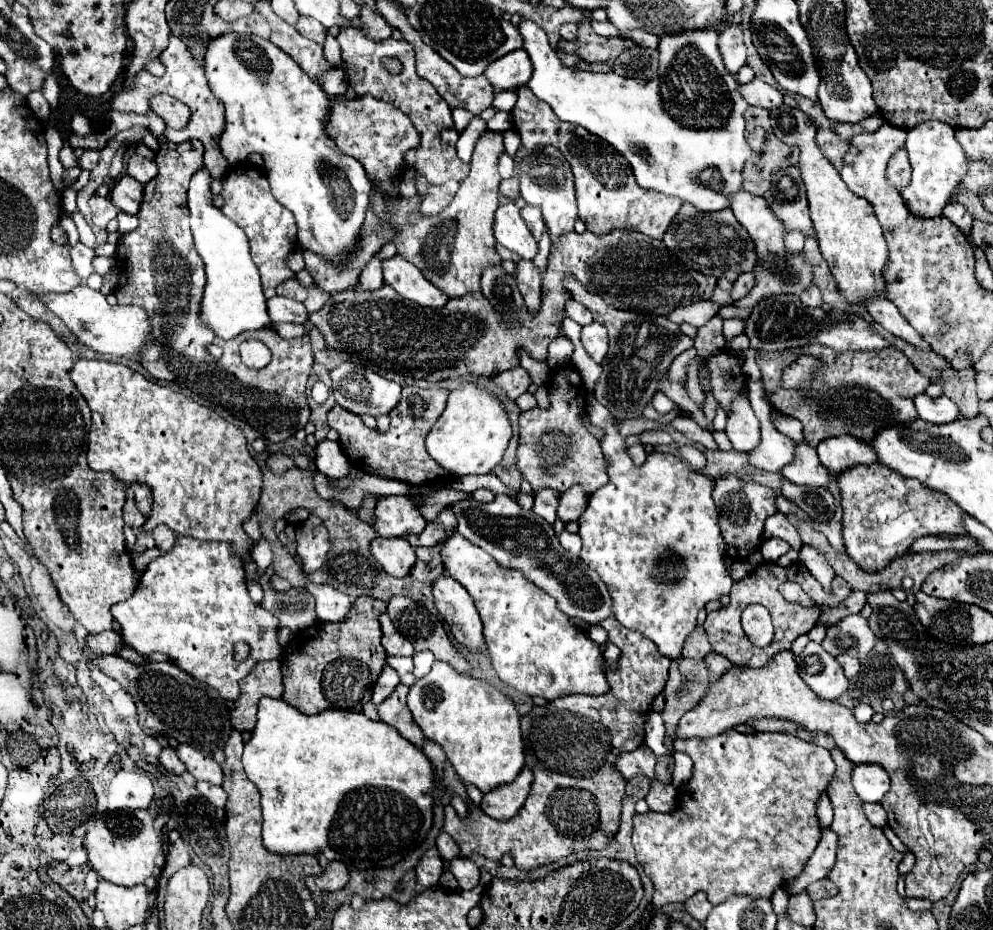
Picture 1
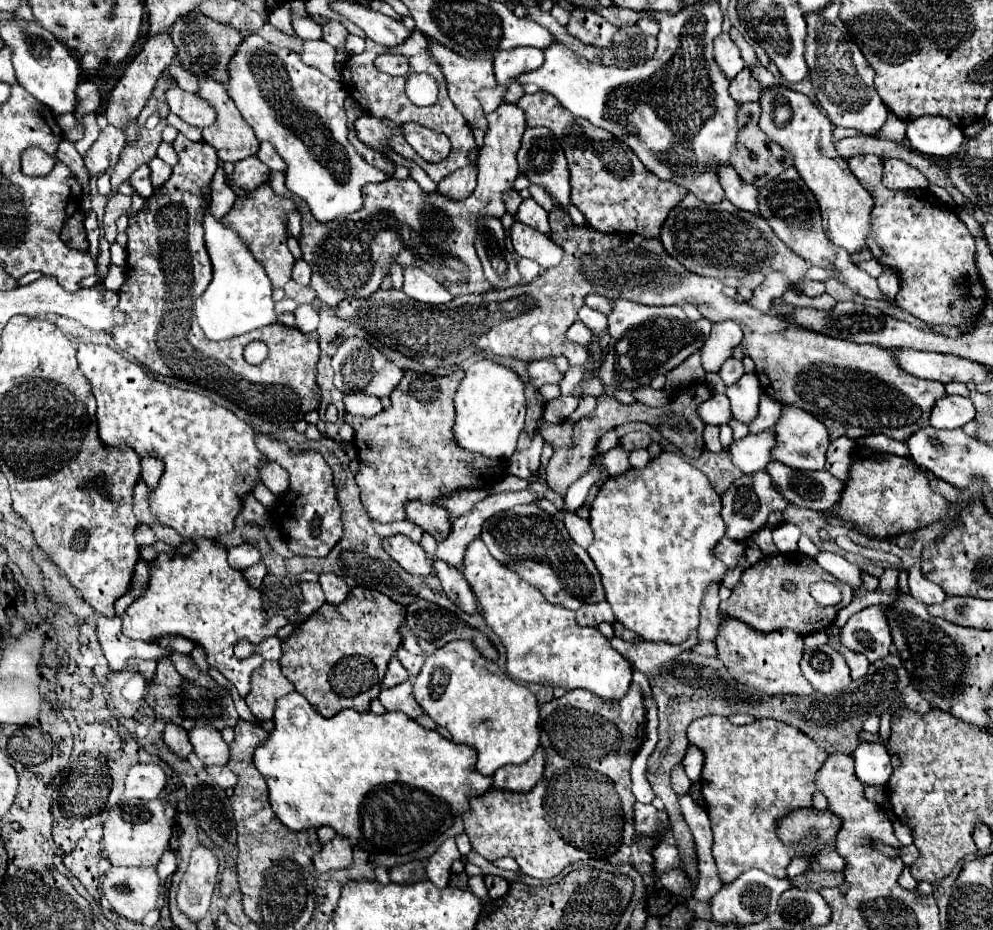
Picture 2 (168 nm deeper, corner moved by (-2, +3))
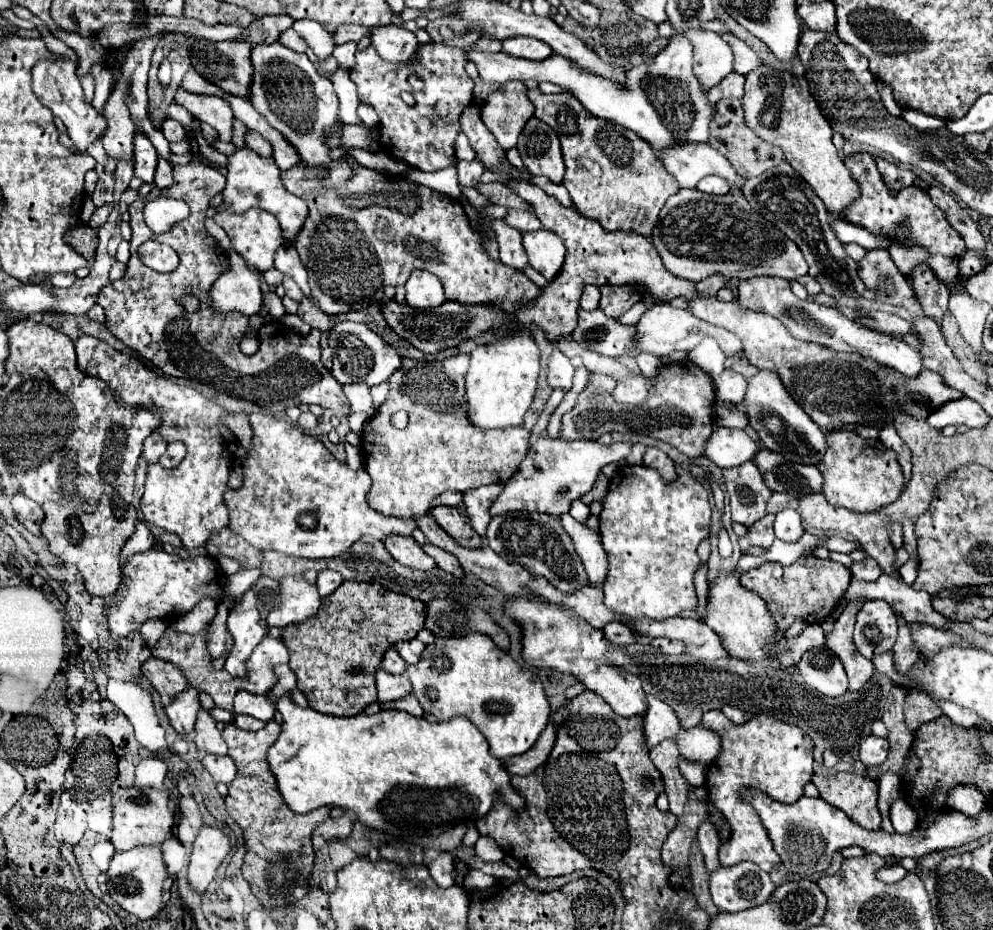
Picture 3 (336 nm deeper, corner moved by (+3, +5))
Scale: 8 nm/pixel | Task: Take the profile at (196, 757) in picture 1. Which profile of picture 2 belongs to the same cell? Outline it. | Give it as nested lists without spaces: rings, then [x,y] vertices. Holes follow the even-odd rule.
[[[210,725],[208,727],[194,727],[188,731],[188,739],[194,747],[196,757],[204,763],[204,767],[226,765],[226,761],[230,757],[230,749],[222,741],[220,731],[216,731]]]

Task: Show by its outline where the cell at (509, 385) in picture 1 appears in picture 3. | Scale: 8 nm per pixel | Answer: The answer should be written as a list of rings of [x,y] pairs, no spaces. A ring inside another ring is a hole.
[[[555,349],[549,357],[549,373],[547,373],[547,381],[551,387],[559,387],[565,393],[571,389],[571,381],[573,381],[573,371],[575,367],[571,365],[571,361],[559,351]]]

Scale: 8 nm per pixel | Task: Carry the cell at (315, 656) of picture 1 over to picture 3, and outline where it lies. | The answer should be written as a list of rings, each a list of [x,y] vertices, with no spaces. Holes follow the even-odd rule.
[[[345,581],[335,593],[323,599],[323,605],[313,617],[307,617],[303,623],[293,623],[285,627],[283,643],[291,655],[289,667],[295,671],[299,691],[305,695],[309,707],[321,713],[341,717],[341,715],[357,715],[367,705],[377,703],[375,673],[381,665],[381,657],[395,643],[417,637],[417,633],[423,629],[425,605],[427,603],[413,599],[409,595],[383,589],[383,585]]]

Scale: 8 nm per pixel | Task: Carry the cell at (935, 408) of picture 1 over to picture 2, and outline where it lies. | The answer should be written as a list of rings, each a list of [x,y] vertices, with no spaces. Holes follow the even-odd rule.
[[[946,395],[944,399],[938,399],[934,403],[930,425],[936,429],[956,429],[972,421],[974,415],[976,415],[976,409],[970,399],[958,397],[958,395]]]

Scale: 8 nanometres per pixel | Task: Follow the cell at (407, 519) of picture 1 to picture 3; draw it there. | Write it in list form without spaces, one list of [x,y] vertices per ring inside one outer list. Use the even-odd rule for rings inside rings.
[[[435,507],[431,509],[431,515],[437,519],[437,523],[463,547],[479,549],[483,539],[473,531],[465,515],[459,511],[459,507]]]

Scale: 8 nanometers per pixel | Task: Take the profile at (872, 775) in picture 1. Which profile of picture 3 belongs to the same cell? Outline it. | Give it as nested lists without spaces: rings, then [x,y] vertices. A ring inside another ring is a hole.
[[[869,735],[859,751],[859,759],[863,761],[865,767],[873,767],[873,765],[881,765],[889,755],[889,741],[887,739],[879,739],[875,735]]]

